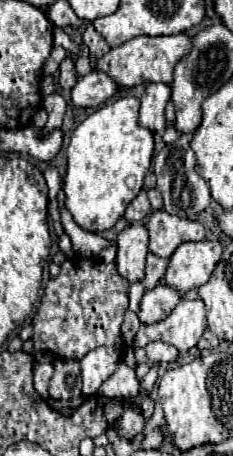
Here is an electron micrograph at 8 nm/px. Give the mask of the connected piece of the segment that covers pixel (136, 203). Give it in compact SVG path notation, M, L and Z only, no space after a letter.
M142 189L142 191L138 193L138 197L128 205L124 219L130 221L130 223L138 223L138 221L146 219L148 215L150 215L150 203L148 203L148 195L146 195L146 191Z

